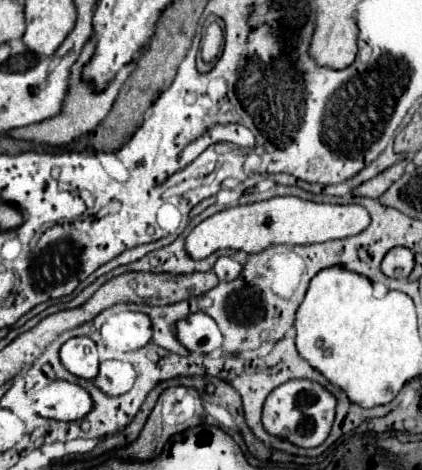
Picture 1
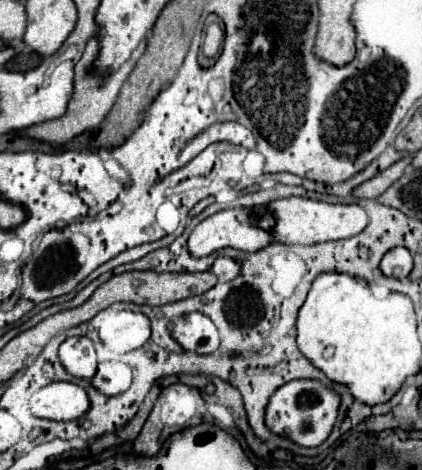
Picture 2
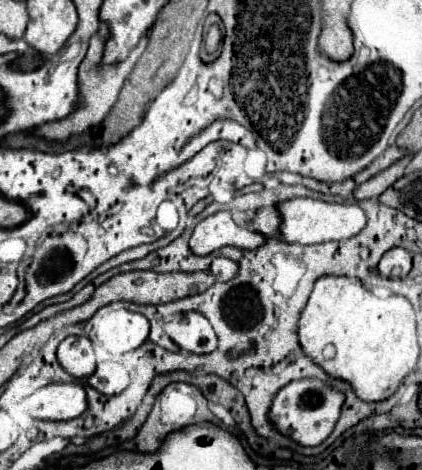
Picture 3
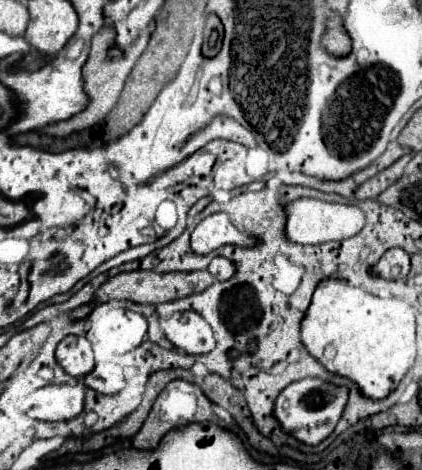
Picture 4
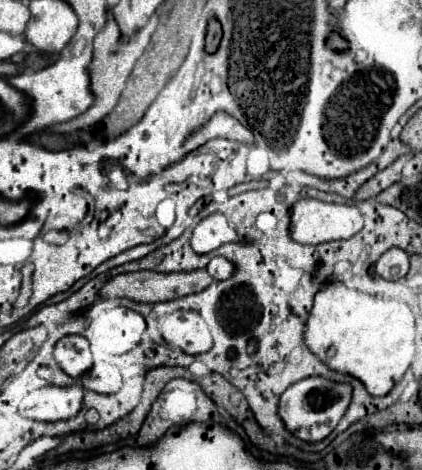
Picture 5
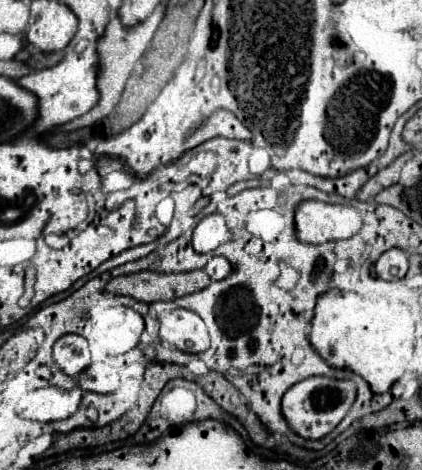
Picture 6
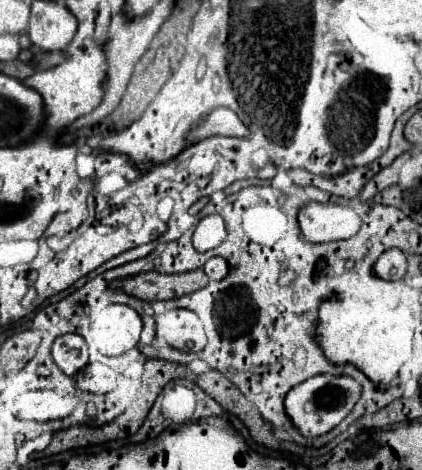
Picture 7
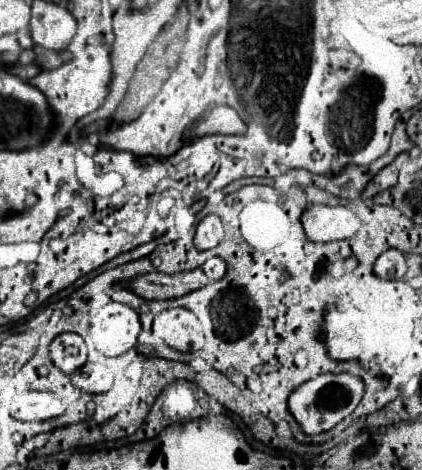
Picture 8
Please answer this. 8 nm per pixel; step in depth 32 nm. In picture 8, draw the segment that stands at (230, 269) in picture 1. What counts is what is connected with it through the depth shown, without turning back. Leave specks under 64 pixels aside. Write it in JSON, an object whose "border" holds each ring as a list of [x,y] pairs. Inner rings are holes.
{"border":[[[214,256],[214,258],[210,258],[210,260],[204,262],[202,270],[204,270],[204,274],[210,280],[220,280],[226,274],[226,262],[220,256]]]}

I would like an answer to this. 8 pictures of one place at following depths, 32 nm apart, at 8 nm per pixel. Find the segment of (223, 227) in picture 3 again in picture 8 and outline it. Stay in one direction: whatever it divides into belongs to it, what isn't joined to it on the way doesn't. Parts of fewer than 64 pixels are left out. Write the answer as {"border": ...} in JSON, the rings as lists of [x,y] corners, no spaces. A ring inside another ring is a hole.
{"border":[[[216,214],[206,216],[194,234],[194,246],[196,250],[210,250],[216,248],[220,242],[224,240],[224,228],[222,228],[222,220]]]}

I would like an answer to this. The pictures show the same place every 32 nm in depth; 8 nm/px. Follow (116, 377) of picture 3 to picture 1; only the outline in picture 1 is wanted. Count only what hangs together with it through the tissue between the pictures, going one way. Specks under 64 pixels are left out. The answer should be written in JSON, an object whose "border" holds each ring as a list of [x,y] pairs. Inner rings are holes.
{"border":[[[108,360],[100,364],[100,374],[96,376],[94,384],[108,396],[126,394],[136,382],[136,370],[130,362]]]}

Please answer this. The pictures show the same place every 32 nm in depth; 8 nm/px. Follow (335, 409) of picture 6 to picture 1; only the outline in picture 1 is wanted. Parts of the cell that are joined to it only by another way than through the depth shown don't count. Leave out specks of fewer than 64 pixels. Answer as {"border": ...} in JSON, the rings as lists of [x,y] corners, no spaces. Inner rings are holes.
{"border":[[[288,380],[268,394],[268,400],[262,408],[262,426],[268,434],[288,440],[300,448],[316,448],[326,440],[330,432],[334,408],[336,398],[330,396],[318,382]]]}

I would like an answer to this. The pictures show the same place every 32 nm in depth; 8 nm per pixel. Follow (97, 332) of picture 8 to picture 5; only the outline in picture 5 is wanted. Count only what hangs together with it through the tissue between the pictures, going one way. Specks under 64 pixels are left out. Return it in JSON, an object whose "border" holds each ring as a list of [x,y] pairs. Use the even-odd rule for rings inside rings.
{"border":[[[114,308],[92,324],[92,336],[112,354],[136,348],[146,330],[146,320],[128,308]]]}

